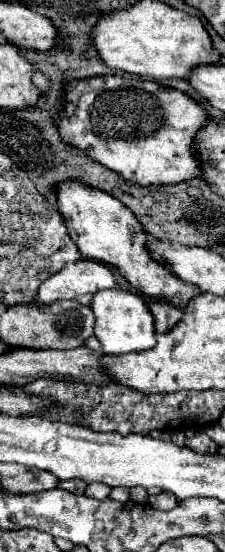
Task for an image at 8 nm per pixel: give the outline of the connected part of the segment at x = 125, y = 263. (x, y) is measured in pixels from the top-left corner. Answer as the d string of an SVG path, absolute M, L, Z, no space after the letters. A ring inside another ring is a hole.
M67 181L57 189L57 205L65 219L67 231L73 237L73 243L79 247L79 253L87 259L97 259L105 265L117 267L117 271L145 297L159 301L169 301L171 305L185 309L187 303L197 297L201 291L195 285L181 281L165 265L155 261L147 249L147 233L137 221L131 209L121 205L115 197L101 193L99 189L89 189L79 181Z

